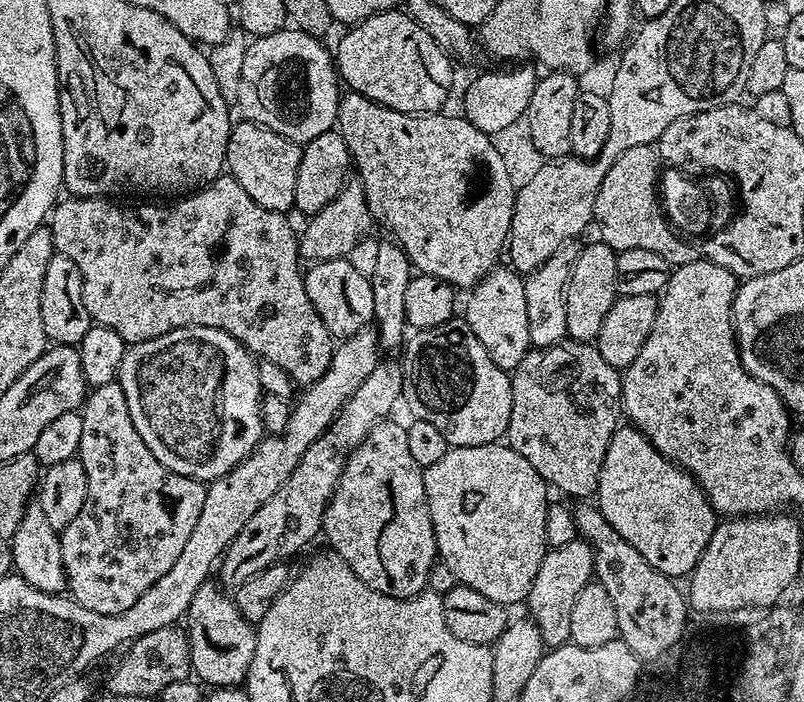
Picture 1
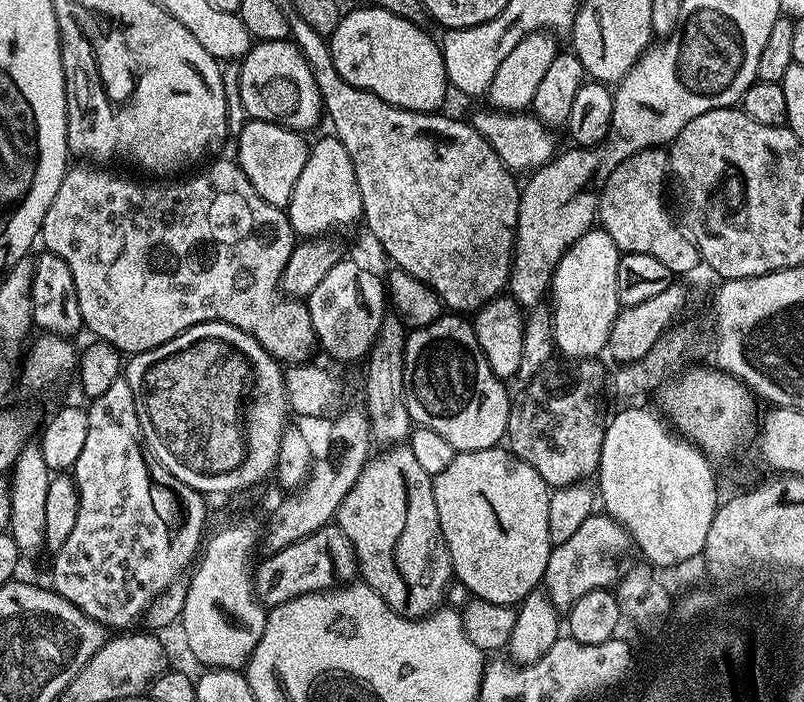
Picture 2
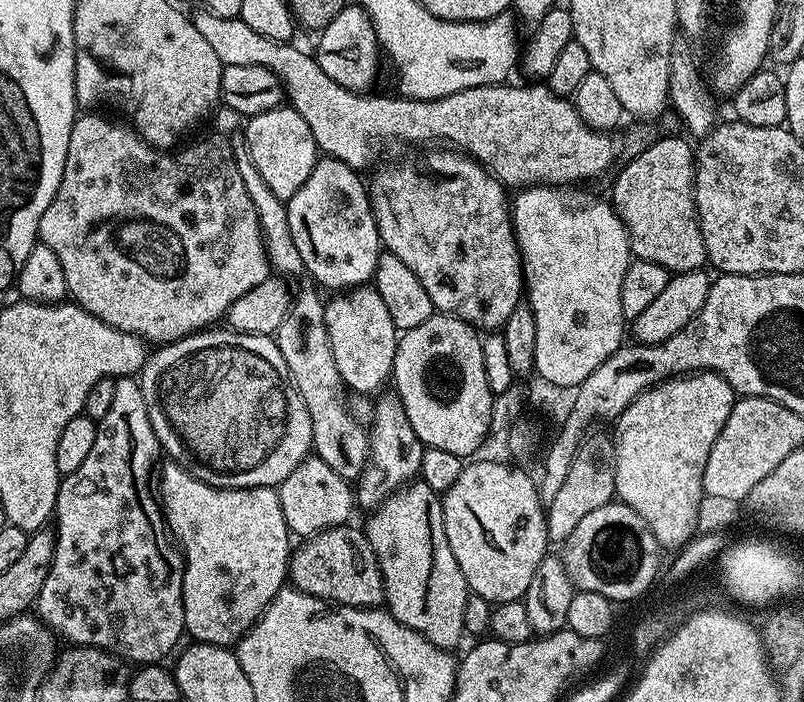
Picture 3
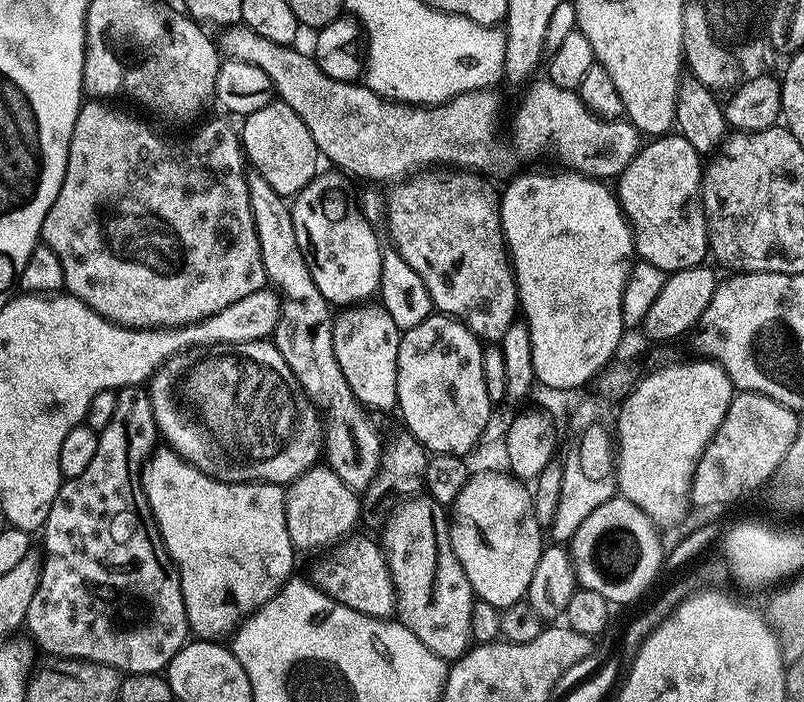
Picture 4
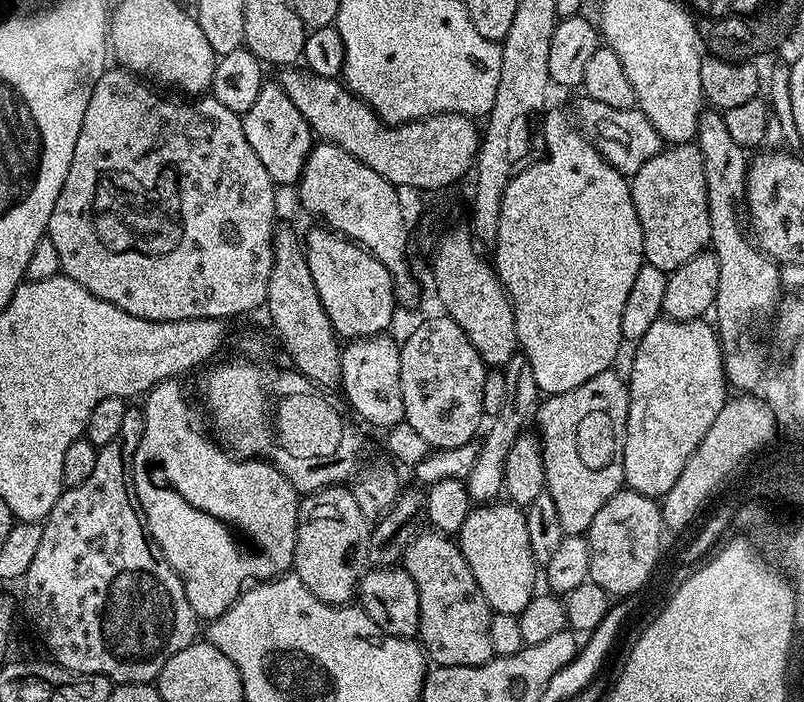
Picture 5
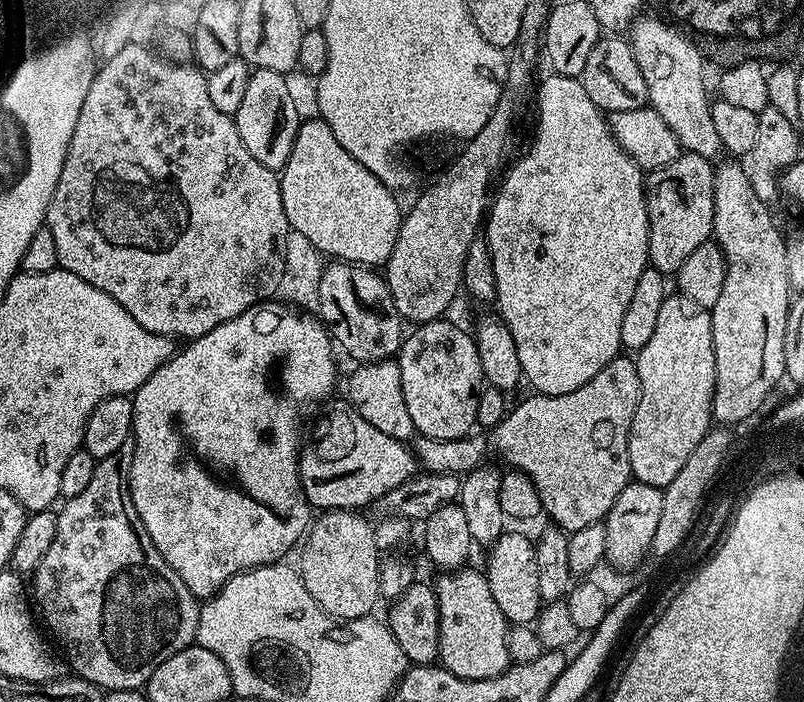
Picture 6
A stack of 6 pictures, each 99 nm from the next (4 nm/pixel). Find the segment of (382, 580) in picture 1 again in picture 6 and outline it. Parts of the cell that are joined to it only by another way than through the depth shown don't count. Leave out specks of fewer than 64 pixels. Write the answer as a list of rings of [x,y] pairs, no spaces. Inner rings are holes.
[[[472,566],[459,570],[448,570],[434,580],[436,597],[438,598],[438,614],[440,615],[440,655],[439,663],[450,674],[463,680],[481,680],[494,678],[505,672],[510,666],[507,652],[507,634],[509,623],[502,610],[498,610],[498,602],[494,602],[494,594],[490,594],[490,582],[483,571],[475,572]]]

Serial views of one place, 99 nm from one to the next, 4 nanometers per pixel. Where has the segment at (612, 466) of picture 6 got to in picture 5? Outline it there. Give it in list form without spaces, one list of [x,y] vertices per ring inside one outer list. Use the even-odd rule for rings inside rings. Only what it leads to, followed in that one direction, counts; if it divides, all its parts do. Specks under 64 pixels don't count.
[[[609,370],[602,374],[594,374],[594,378],[590,378],[590,382],[582,382],[582,386],[574,386],[574,390],[566,390],[565,392],[549,395],[547,398],[539,401],[534,420],[535,423],[540,423],[538,437],[545,466],[544,486],[550,494],[550,498],[554,498],[554,507],[558,509],[558,522],[562,522],[562,530],[566,536],[579,536],[587,533],[590,522],[594,522],[594,514],[598,514],[598,510],[602,510],[602,506],[606,506],[606,502],[610,502],[612,495],[625,487],[624,427],[628,421],[628,386],[625,377],[623,375],[619,376],[616,370]]]

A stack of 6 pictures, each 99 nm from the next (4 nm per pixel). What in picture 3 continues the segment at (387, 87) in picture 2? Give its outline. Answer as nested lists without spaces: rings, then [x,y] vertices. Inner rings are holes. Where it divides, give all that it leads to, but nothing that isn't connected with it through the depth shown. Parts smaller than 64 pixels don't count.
[[[345,6],[342,14],[330,22],[324,31],[319,33],[320,45],[314,49],[316,60],[320,69],[338,86],[349,88],[351,92],[363,93],[376,80],[376,67],[380,64],[381,41],[378,39],[378,31],[373,23],[373,18],[364,11],[363,7]]]

